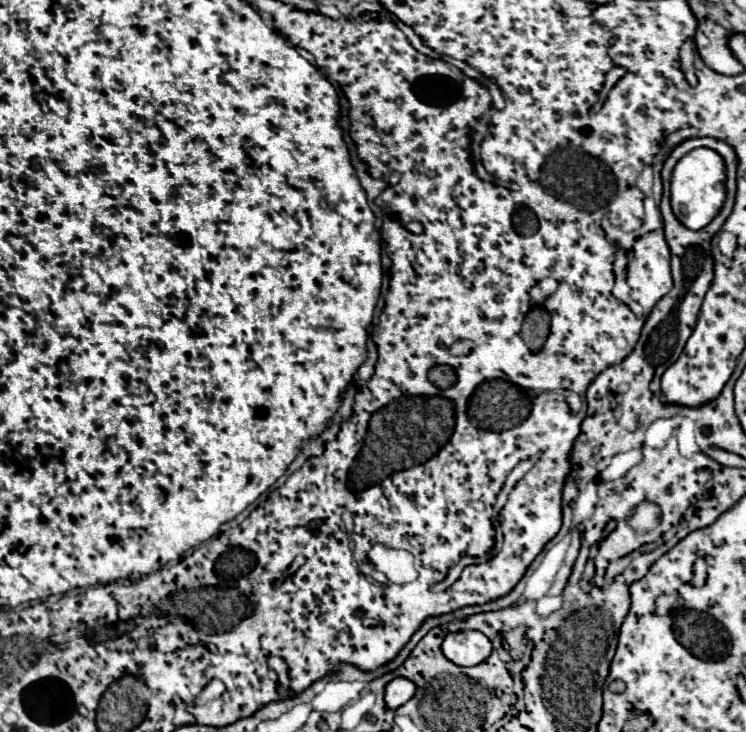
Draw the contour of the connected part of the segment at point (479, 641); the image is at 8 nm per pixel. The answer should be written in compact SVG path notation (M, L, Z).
M462 630L446 634L442 652L458 666L476 666L490 656L492 642L478 630Z

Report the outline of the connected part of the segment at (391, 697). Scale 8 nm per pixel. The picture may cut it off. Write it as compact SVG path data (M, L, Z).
M398 676L386 686L386 706L394 710L404 702L408 702L414 694L416 694L416 684L404 676Z

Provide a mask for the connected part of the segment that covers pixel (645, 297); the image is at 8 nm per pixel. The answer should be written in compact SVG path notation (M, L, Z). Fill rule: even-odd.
M656 230L656 232L650 232L650 234L638 238L634 258L630 258L626 274L628 274L628 285L631 288L630 296L641 305L644 317L647 317L655 304L673 287L670 248L668 248L668 242L664 240L662 230Z

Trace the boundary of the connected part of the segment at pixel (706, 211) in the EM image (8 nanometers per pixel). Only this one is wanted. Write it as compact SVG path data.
M696 148L686 154L672 172L672 210L676 218L690 230L708 226L726 200L726 162L712 148Z

